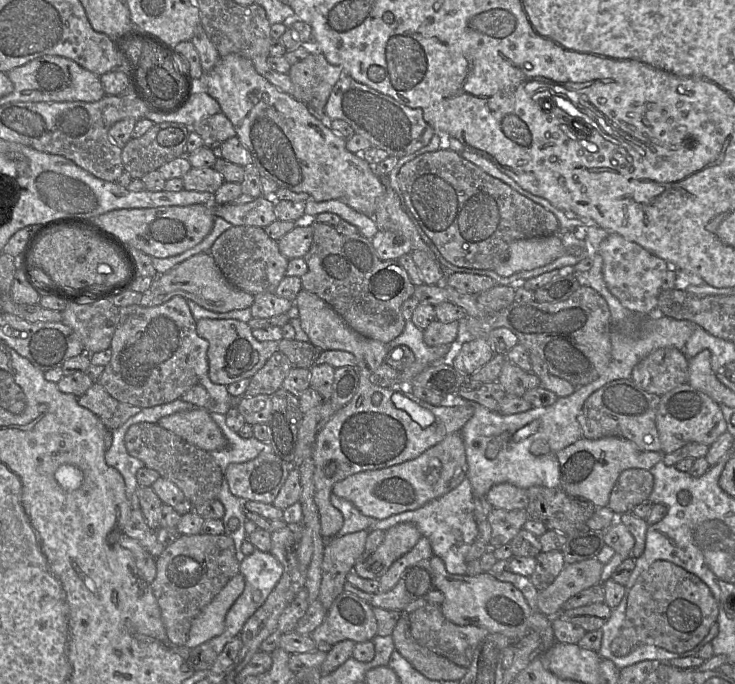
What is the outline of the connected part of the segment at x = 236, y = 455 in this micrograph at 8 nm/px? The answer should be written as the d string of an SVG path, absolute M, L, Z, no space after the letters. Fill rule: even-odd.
M212 412L210 416L220 427L229 442L229 446L226 449L208 452L219 465L223 474L231 463L247 462L256 458L262 452L273 452L271 448L267 448L265 442L261 442L253 436L244 439L231 430L226 424L225 415Z

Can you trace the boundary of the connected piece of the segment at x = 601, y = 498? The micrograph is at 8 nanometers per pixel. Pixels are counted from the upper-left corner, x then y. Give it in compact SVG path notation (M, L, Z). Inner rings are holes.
M621 437L580 438L557 453L560 489L570 496L592 502L596 508L607 507L610 493L623 471L630 468L650 470L662 461L663 455L656 451L642 451L633 442Z

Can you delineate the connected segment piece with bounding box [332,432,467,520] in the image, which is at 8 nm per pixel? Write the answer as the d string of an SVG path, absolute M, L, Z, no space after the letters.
M454 432L417 458L383 469L349 475L336 482L332 494L352 502L364 515L376 520L415 510L437 499L467 478L467 460L461 432Z

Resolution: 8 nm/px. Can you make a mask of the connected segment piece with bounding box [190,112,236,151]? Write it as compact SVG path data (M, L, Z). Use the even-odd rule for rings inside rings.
M222 112L208 116L190 128L202 138L203 146L216 151L224 141L236 136L232 123Z

